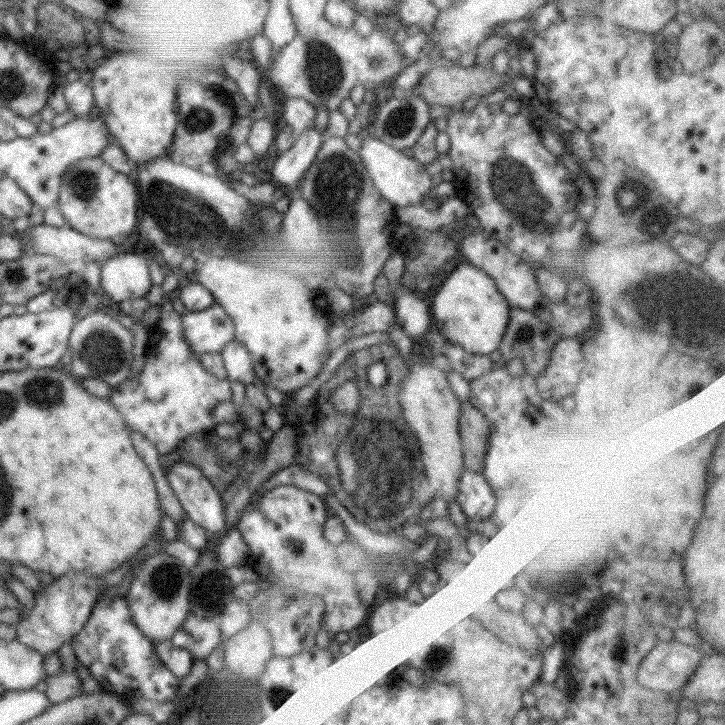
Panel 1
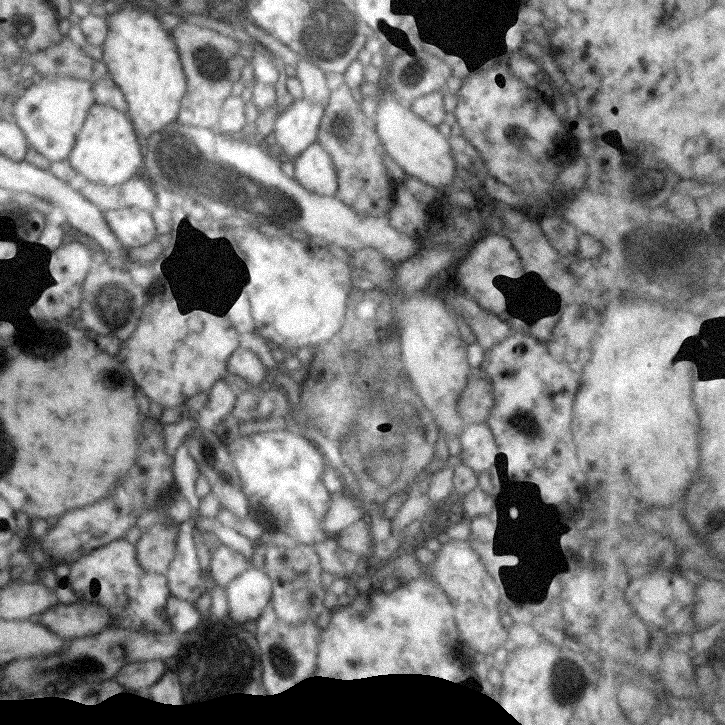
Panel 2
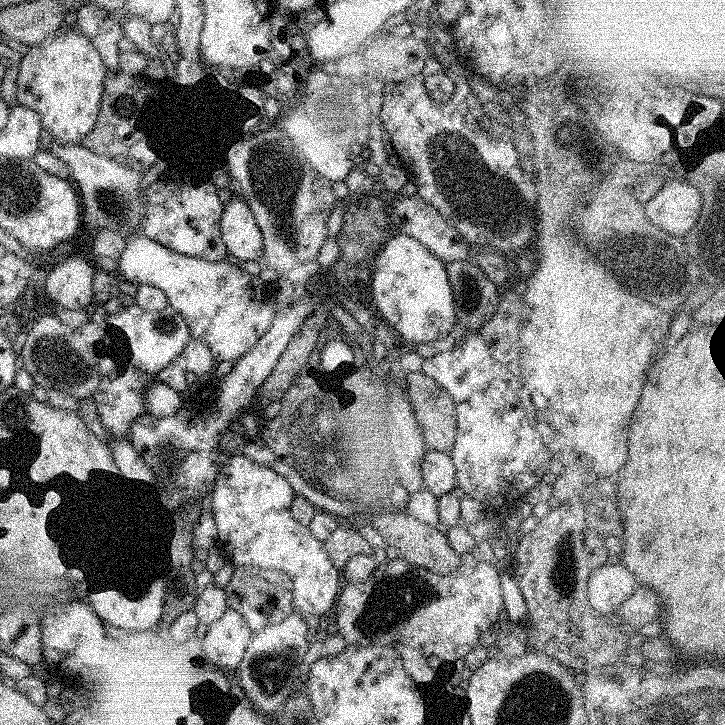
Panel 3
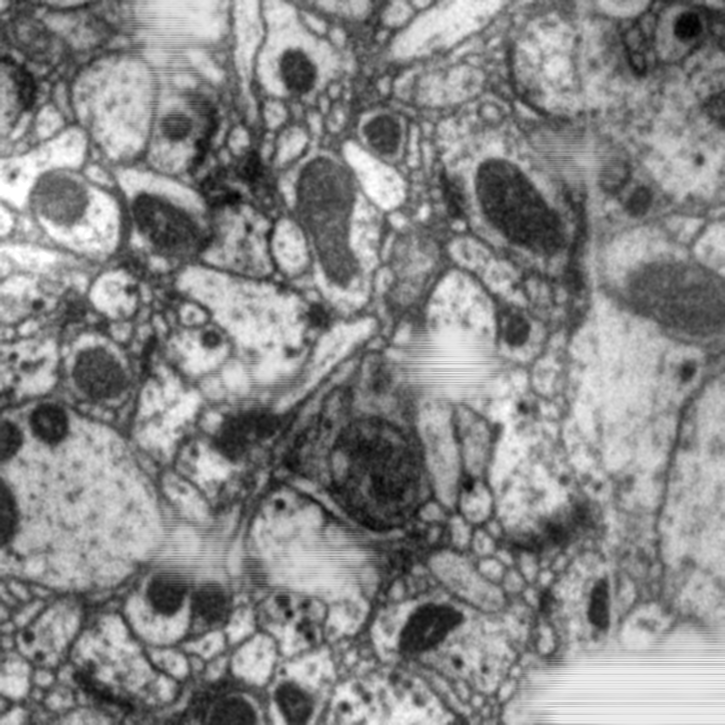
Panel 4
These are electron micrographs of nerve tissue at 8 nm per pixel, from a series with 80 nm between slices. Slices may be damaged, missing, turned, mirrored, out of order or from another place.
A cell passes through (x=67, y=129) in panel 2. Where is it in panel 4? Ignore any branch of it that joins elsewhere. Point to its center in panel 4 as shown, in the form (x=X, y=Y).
(x=13, y=179)

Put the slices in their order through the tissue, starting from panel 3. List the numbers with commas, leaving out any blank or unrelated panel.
3, 4, 1, 2

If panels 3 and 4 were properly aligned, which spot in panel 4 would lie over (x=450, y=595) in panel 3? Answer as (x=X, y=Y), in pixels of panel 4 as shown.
(x=481, y=624)

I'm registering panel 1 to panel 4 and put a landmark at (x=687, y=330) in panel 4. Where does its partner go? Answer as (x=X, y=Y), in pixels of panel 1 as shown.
(x=700, y=345)

